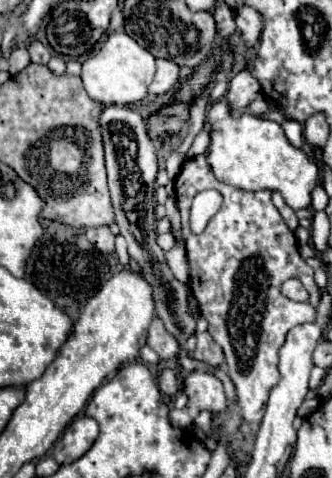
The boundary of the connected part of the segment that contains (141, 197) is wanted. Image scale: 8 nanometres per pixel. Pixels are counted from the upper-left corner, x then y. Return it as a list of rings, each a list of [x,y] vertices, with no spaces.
[[[104,107],[100,115],[104,149],[106,149],[106,169],[108,169],[108,187],[114,203],[116,223],[120,233],[126,239],[128,255],[136,261],[144,279],[152,285],[156,317],[164,323],[166,331],[180,341],[182,345],[196,335],[196,319],[188,315],[188,287],[174,279],[168,263],[156,255],[156,199],[154,199],[154,181],[156,181],[156,149],[146,135],[146,123],[138,111],[132,107]]]

